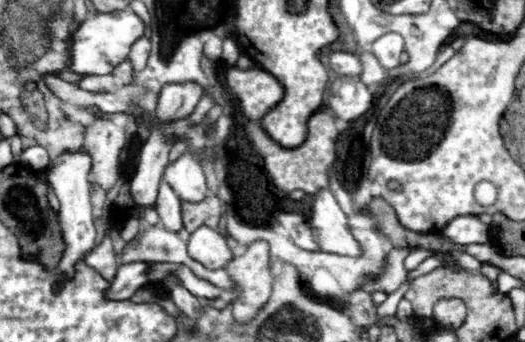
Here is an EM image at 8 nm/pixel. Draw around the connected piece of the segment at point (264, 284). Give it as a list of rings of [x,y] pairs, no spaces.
[[[265,240],[249,244],[241,256],[235,256],[227,264],[227,270],[235,276],[235,284],[239,284],[239,298],[231,306],[233,316],[239,322],[247,322],[263,308],[271,294],[273,276],[269,266],[269,244]]]

